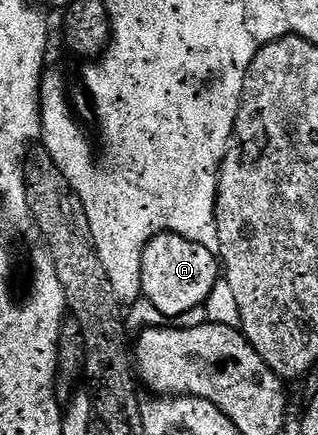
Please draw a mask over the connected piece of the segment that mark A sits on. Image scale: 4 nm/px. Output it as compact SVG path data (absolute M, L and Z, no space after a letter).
M157 235L144 249L141 270L142 296L161 315L176 317L202 306L219 278L219 259L195 241L178 235Z

